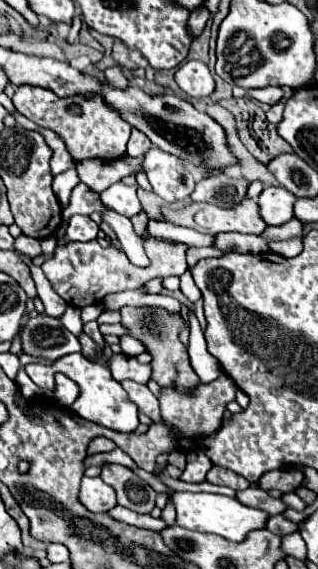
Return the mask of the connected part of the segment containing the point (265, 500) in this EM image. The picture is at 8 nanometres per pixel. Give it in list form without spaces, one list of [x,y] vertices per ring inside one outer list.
[[[249,487],[245,491],[239,491],[237,493],[237,499],[249,507],[255,507],[255,509],[263,509],[263,511],[269,511],[271,515],[279,515],[283,511],[287,511],[289,507],[281,501],[281,499],[275,499],[271,497],[267,491],[261,491],[257,487]]]

